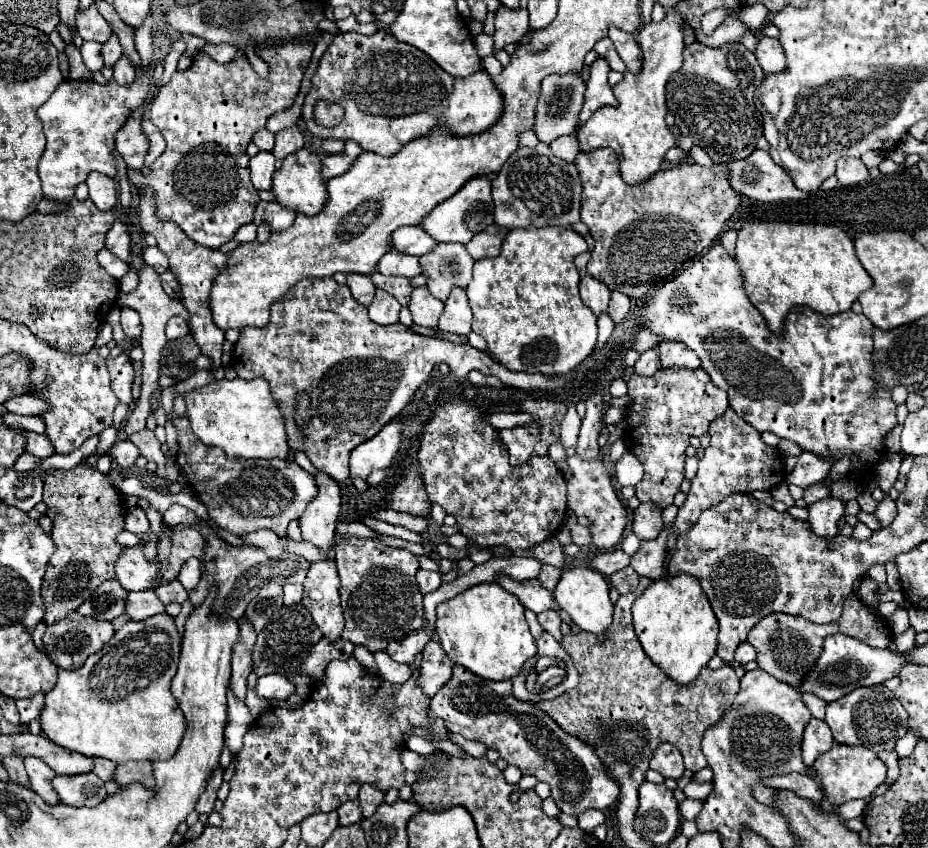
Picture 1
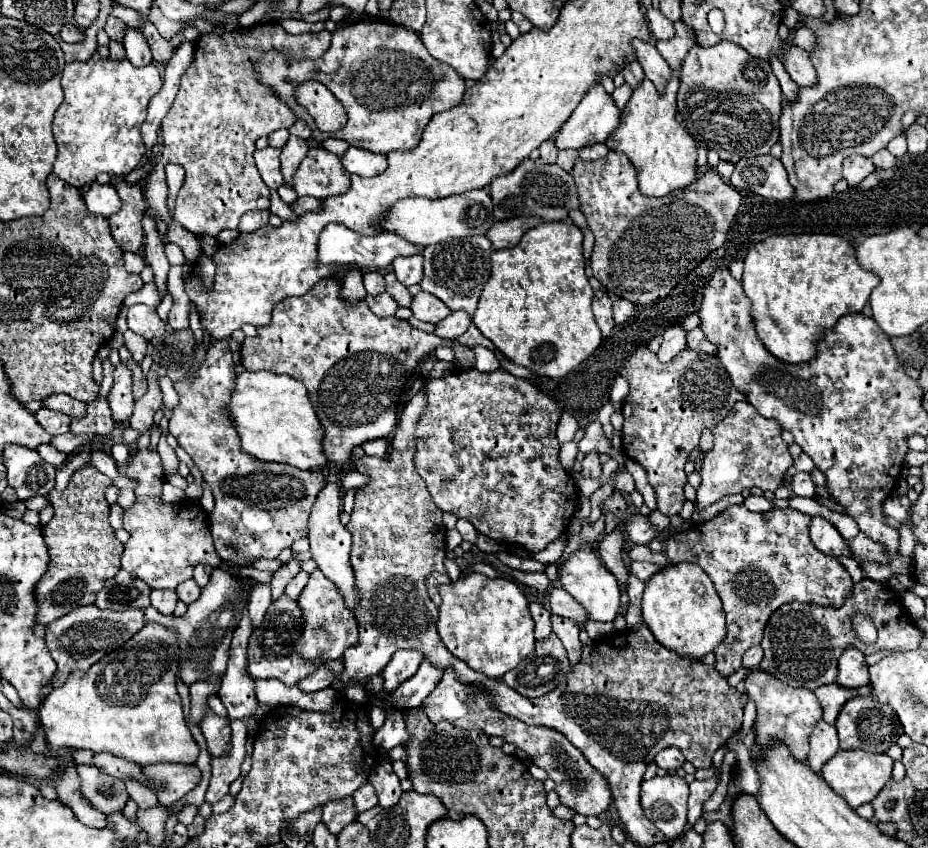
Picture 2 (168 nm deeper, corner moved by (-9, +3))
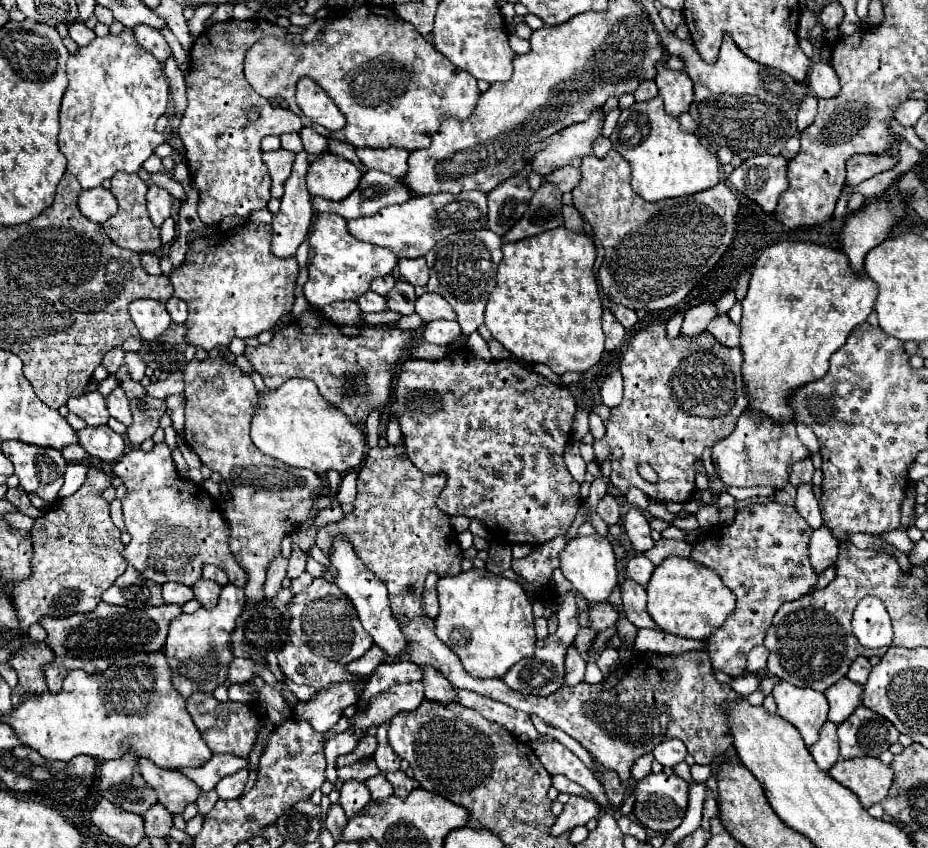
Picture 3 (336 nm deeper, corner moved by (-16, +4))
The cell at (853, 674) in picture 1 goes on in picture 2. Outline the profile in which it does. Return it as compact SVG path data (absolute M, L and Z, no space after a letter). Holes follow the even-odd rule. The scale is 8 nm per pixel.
M847 647L839 659L837 669L839 669L837 685L845 689L857 689L861 685L863 687L869 685L869 665L865 663L865 653L859 649Z

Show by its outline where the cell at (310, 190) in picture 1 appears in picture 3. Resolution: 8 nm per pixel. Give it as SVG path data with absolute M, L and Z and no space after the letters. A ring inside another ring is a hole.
M330 152L318 156L318 160L310 164L306 176L310 194L326 200L344 200L356 190L360 178L362 172L352 162Z

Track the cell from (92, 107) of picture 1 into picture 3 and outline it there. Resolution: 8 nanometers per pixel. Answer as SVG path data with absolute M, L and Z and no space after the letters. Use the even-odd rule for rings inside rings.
M124 28L118 36L104 36L94 38L88 46L78 48L74 54L70 54L68 64L68 88L62 98L60 108L60 134L58 134L58 146L60 152L68 158L68 172L72 172L82 188L96 188L106 178L112 178L116 172L128 172L134 174L142 168L142 164L148 160L148 156L154 152L156 146L168 142L174 146L174 150L184 154L184 144L178 136L170 134L158 134L154 130L156 120L166 112L168 108L168 82L162 64L148 54L144 48L138 46L134 32L130 28Z

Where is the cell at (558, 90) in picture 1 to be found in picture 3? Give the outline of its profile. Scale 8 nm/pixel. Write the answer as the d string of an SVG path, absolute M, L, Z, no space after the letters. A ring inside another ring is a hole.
M546 182L538 188L538 192L530 198L526 216L502 238L504 242L518 242L542 232L548 232L552 228L558 228L564 224L562 218L562 192L558 186Z

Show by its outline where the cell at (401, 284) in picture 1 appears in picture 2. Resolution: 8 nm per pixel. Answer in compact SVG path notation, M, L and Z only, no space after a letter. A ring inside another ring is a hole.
M389 271L385 275L385 281L387 281L387 291L393 295L393 299L401 305L401 307L411 307L411 293L407 291L407 287L403 283L397 281L397 277L393 275L393 271Z

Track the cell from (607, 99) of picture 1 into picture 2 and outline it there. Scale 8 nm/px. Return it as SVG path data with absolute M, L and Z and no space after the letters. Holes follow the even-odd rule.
M601 83L593 85L579 101L573 115L563 123L557 135L559 149L581 149L603 143L619 127L621 109Z

